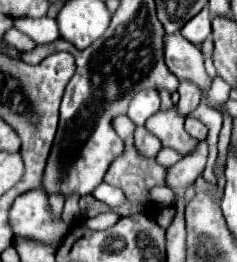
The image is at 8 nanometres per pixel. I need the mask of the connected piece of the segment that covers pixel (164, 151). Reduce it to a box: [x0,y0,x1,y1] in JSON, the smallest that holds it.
[156,148,183,167]

